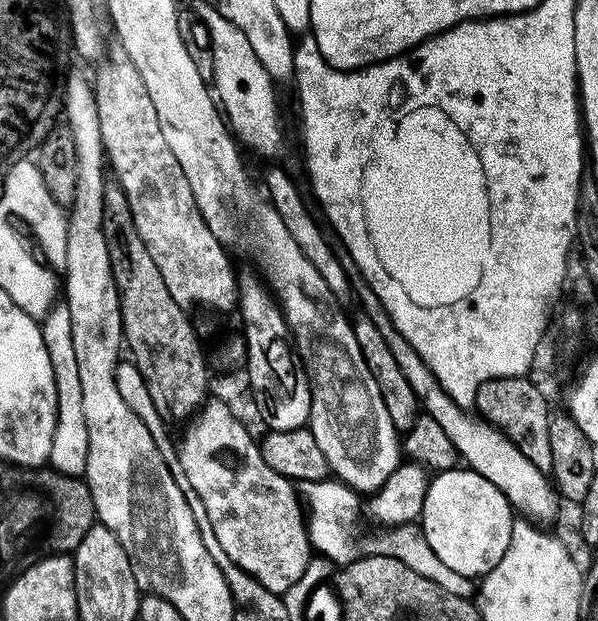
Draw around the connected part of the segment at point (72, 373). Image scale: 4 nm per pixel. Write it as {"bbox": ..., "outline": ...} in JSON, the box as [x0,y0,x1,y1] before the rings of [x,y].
{"bbox":[40,306,87,477],"outline":[[[54,306],[46,313],[40,329],[43,341],[47,345],[47,353],[51,357],[57,394],[55,437],[51,437],[48,466],[64,475],[81,477],[87,469],[87,425],[83,421],[83,401],[79,393],[79,365],[75,365],[75,345],[71,341],[71,317],[68,307]]]}

